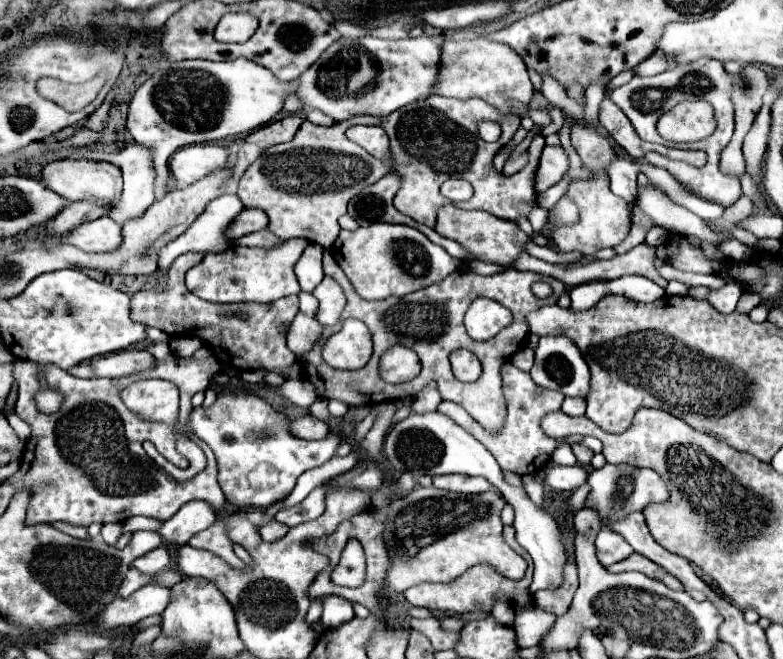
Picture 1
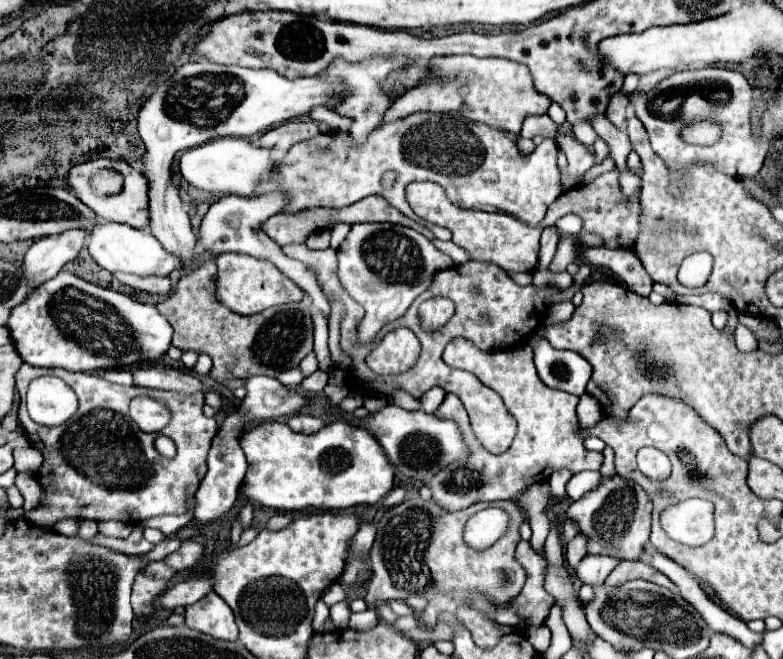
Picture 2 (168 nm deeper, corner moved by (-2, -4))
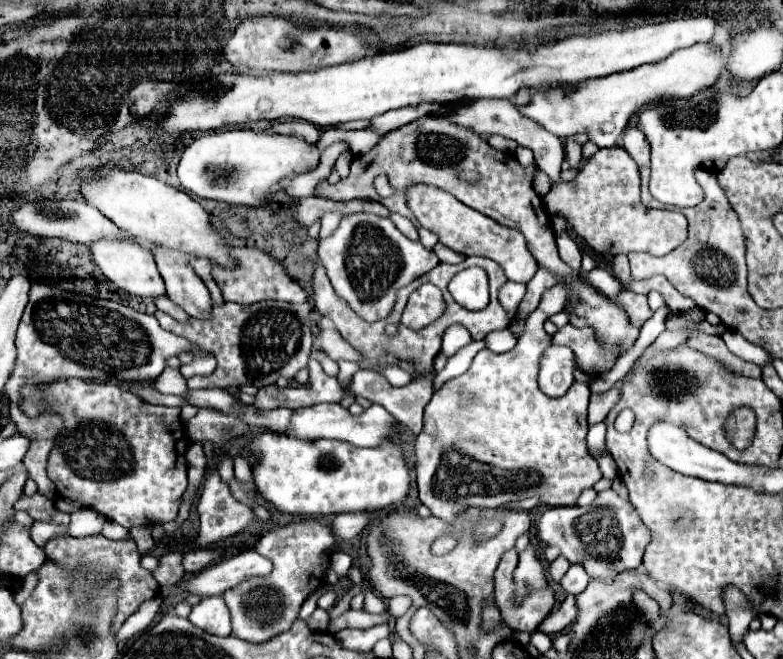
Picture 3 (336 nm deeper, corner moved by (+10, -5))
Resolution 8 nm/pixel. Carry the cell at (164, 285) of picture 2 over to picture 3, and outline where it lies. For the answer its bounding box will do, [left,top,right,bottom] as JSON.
[154,295,188,321]

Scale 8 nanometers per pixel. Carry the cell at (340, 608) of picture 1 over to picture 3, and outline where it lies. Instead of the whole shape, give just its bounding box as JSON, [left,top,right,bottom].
[308,607,328,631]

